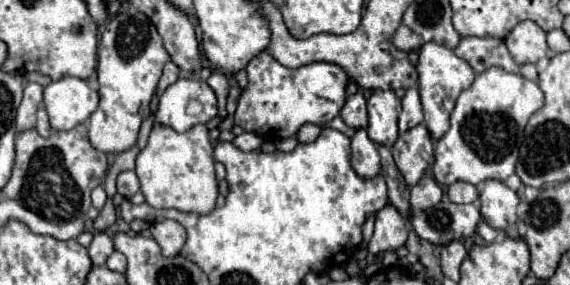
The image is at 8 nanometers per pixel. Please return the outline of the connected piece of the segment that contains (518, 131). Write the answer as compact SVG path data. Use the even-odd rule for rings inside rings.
M497 67L479 73L473 85L459 95L451 113L451 127L435 145L435 181L439 185L455 181L479 185L487 179L505 181L515 173L523 129L529 117L541 109L543 101L539 85L519 73L505 73Z

